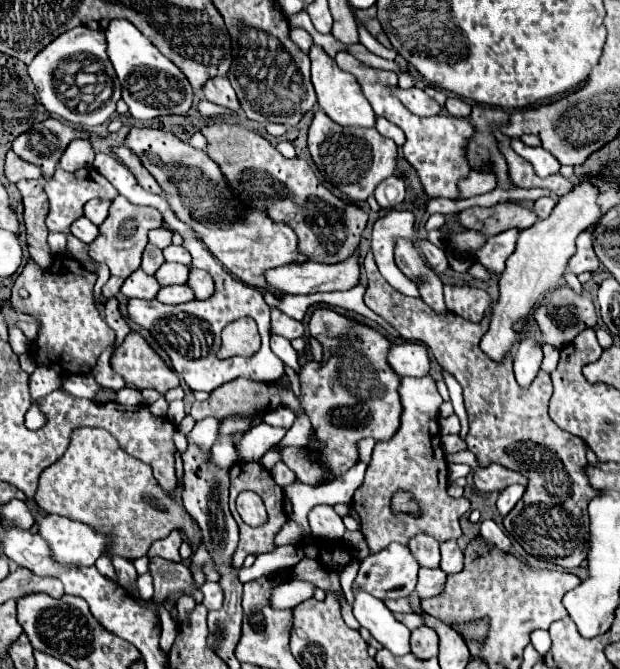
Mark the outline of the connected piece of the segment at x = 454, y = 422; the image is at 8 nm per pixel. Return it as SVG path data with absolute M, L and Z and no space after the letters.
M451 415L451 417L447 417L447 419L441 419L441 421L439 421L439 427L441 427L441 433L443 433L443 435L459 433L459 429L461 429L459 417L457 417L457 415Z

